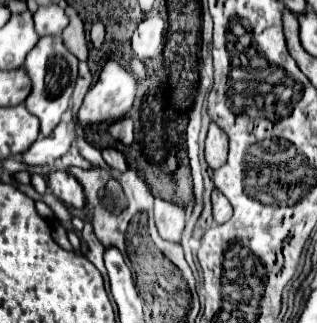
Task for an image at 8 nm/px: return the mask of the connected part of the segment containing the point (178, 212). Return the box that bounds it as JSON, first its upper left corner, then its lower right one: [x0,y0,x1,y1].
[154,198,186,244]

